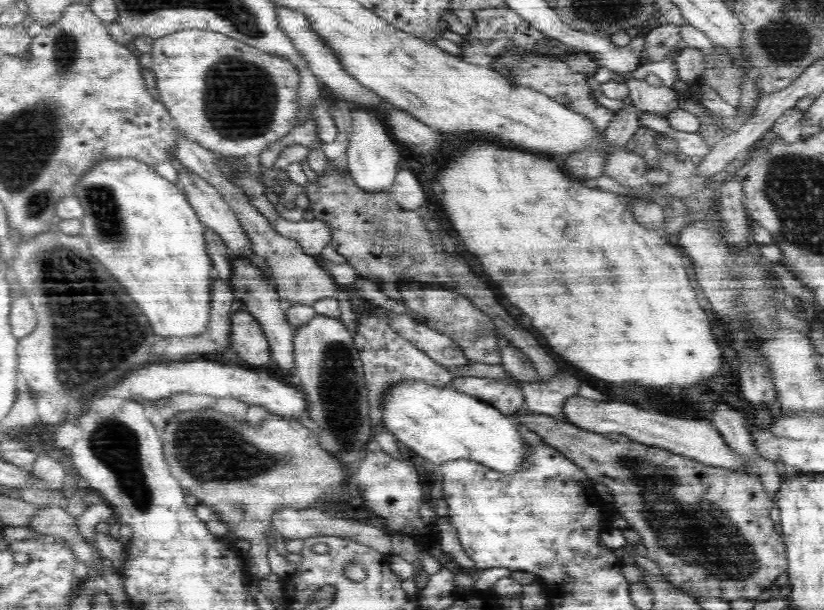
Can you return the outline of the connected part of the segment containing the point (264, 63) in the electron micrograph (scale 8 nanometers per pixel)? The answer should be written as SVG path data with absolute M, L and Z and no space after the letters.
M182 28L156 38L151 50L151 70L156 73L157 87L174 120L174 125L188 138L219 154L256 156L266 144L284 136L296 116L296 86L299 75L284 57L268 54L240 40L202 28Z

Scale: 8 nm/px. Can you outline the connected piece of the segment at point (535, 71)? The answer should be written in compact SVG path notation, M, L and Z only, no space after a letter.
M506 44L490 58L488 65L506 78L512 78L514 83L531 86L547 94L568 110L582 115L587 121L590 121L594 133L602 134L615 117L616 112L598 103L598 99L595 98L588 85L588 78L596 78L598 70L602 66L599 63L599 56L595 56L587 50L580 50L577 46L571 46L570 50L566 52L566 58L560 58L559 55L553 55L550 52L540 53L534 49L522 48L517 44L514 46L511 44L507 46Z

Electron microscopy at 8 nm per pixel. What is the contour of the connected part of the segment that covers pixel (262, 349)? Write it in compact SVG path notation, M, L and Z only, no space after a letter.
M240 309L231 316L230 327L228 346L238 353L241 363L249 367L269 363L269 343L258 321Z

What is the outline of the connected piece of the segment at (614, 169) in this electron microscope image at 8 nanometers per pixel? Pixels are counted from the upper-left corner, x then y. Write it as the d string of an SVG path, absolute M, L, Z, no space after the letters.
M622 149L611 154L603 174L611 177L621 174L621 176L627 179L627 186L631 186L631 188L644 188L650 182L641 178L641 175L646 173L648 169L640 157Z

